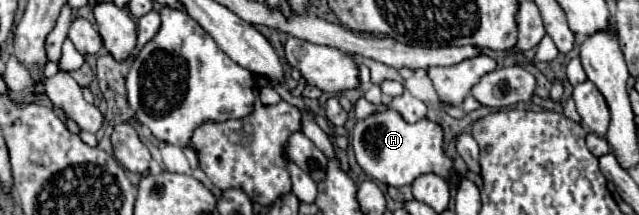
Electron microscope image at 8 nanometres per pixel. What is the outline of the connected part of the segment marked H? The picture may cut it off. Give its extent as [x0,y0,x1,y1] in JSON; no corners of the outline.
[351,110,483,188]

